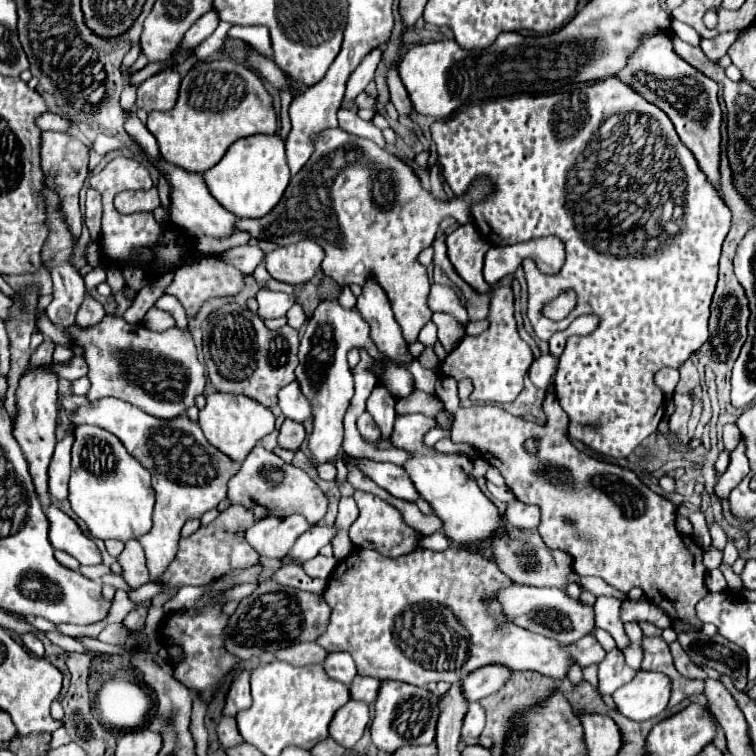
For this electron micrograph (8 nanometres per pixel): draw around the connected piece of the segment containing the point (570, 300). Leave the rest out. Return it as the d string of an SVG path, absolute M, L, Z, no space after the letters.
M564 290L554 300L550 300L550 302L544 304L542 314L546 318L558 322L558 320L564 320L574 308L576 308L576 292L574 290Z

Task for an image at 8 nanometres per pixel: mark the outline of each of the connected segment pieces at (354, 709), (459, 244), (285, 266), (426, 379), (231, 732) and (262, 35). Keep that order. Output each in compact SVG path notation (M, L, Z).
M350 700L350 702L346 702L346 706L342 706L334 714L328 732L330 732L330 738L334 738L340 746L352 748L362 738L368 722L370 722L368 704Z
M474 224L458 226L448 238L448 256L456 272L478 292L488 290L488 284L482 278L482 262L490 244L480 238Z
M302 240L290 246L278 246L266 254L264 266L270 276L278 282L286 284L302 284L308 282L322 264L324 250L316 242Z
M414 360L414 364L410 368L412 368L412 374L416 378L416 388L418 390L424 390L424 392L434 392L436 376L430 370L424 370L418 360Z
M230 716L220 718L220 724L216 726L216 734L218 734L222 748L230 748L242 742L242 736L238 734L238 728L236 728L236 720Z
M232 26L228 30L228 36L240 38L246 44L250 44L256 52L264 54L266 58L272 58L272 46L270 46L270 32L266 26Z

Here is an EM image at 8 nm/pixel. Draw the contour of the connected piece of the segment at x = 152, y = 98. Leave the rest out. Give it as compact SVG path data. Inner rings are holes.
M162 70L138 86L136 108L146 112L152 110L170 110L176 104L178 88L180 88L180 74L176 70Z

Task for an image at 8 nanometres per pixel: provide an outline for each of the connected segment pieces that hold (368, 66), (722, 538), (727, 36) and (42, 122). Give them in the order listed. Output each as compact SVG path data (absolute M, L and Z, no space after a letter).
M372 50L360 64L358 68L350 74L348 78L348 84L346 84L346 94L344 94L344 102L350 102L354 100L360 92L362 92L362 86L368 86L368 82L374 78L374 70L380 62L380 50Z
M712 522L710 534L712 534L712 546L716 546L716 548L722 550L724 544L726 544L726 532L724 532L724 528L718 522Z
M746 30L722 32L722 34L718 34L718 36L710 38L710 40L702 40L702 42L700 42L700 48L702 48L702 52L704 52L710 60L718 62L718 60L728 52L728 48L738 40L738 36L740 36L742 32L746 32Z
M46 112L38 116L38 128L40 130L66 130L68 120L64 116L58 116L54 112Z

